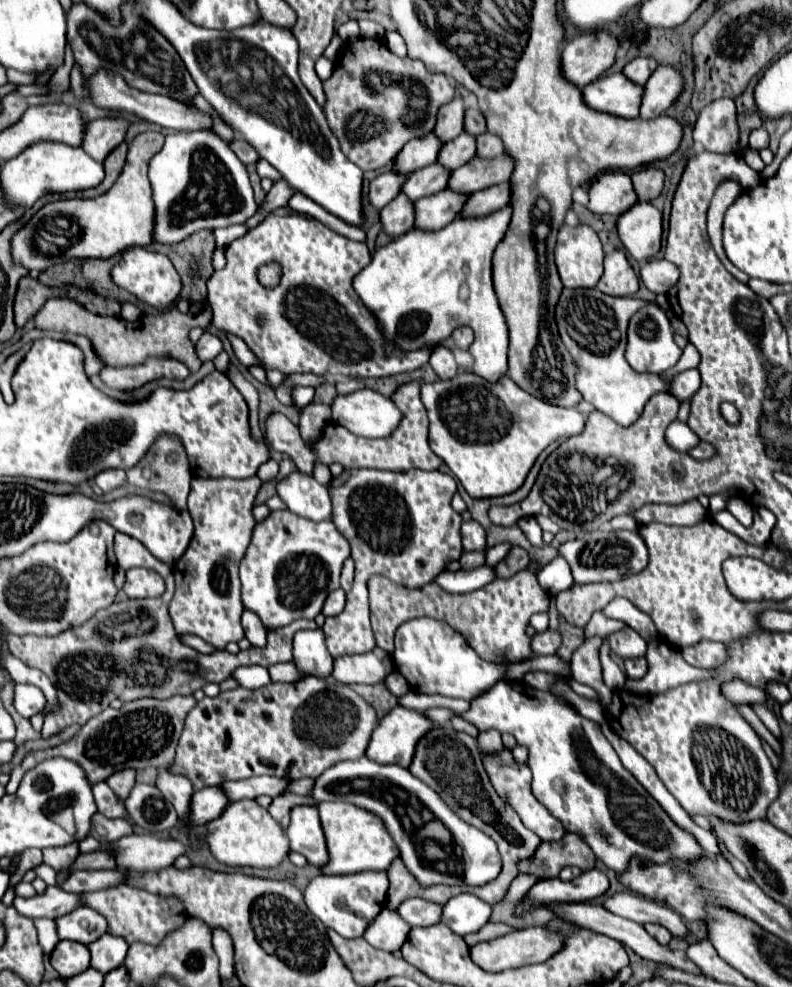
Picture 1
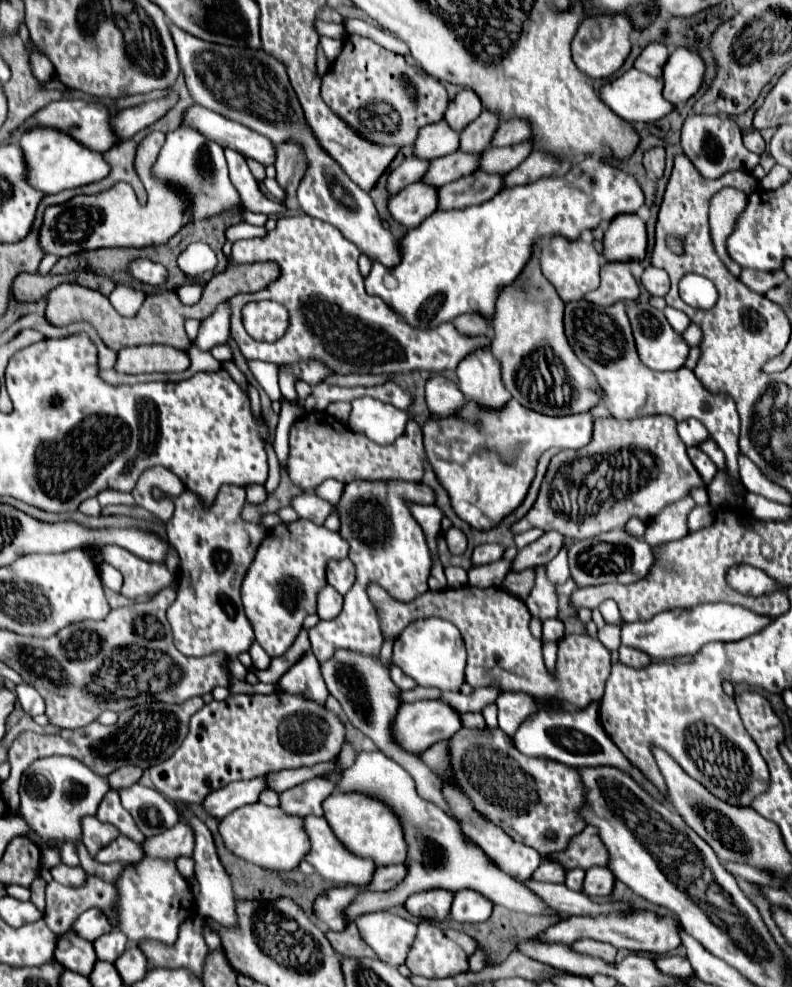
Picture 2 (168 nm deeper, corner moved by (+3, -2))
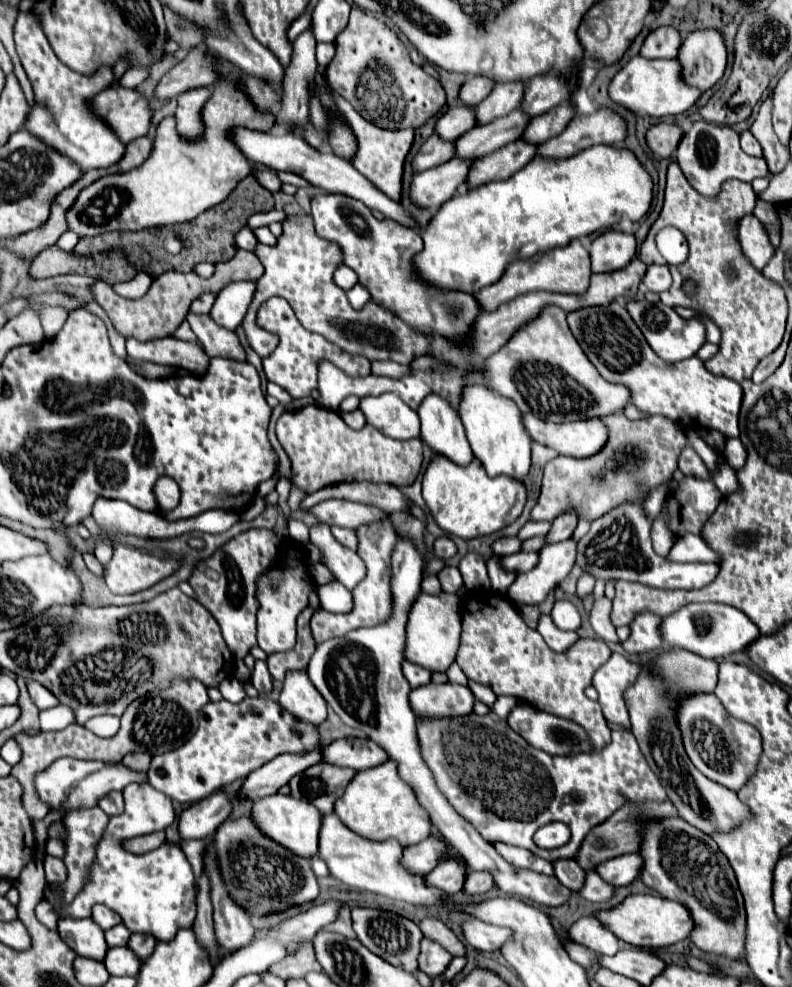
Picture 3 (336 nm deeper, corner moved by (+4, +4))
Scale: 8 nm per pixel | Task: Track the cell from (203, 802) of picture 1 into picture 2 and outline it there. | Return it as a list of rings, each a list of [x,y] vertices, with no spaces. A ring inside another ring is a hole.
[[[254,778],[248,782],[232,782],[214,794],[208,794],[202,802],[204,810],[214,818],[224,818],[240,806],[252,804],[258,800],[258,794],[266,788],[264,778]]]

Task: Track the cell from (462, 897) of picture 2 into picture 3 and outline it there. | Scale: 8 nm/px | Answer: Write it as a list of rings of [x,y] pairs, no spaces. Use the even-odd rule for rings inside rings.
[[[469,870],[463,890],[467,894],[485,894],[493,886],[495,886],[495,880],[493,880],[491,872],[473,872],[473,870]]]

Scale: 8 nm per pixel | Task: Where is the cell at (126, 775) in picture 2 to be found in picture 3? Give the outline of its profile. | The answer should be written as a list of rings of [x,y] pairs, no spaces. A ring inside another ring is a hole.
[[[133,752],[129,756],[123,758],[125,766],[133,768],[133,770],[139,770],[139,772],[147,772],[149,770],[149,764],[151,764],[151,756],[145,754],[145,752]]]

